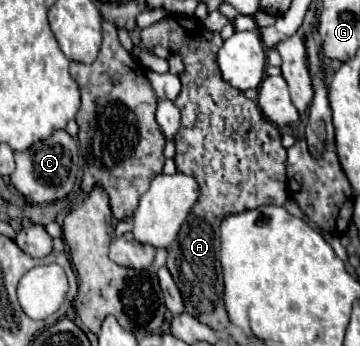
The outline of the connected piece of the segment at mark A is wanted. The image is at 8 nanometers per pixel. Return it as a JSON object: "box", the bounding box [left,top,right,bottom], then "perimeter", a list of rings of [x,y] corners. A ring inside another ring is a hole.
{"box":[140,16,288,330],"perimeter":[[[166,16],[158,20],[156,24],[144,28],[140,32],[140,40],[146,48],[154,46],[166,46],[174,54],[180,54],[184,62],[184,72],[180,74],[182,82],[182,92],[174,100],[174,104],[180,108],[180,130],[174,138],[176,142],[176,170],[180,174],[192,176],[198,186],[200,186],[200,196],[190,214],[186,216],[178,238],[172,242],[168,248],[168,262],[166,268],[170,270],[176,286],[182,292],[186,312],[200,320],[202,324],[210,326],[212,330],[226,330],[230,320],[226,316],[226,308],[222,302],[222,290],[224,284],[218,280],[220,276],[220,222],[224,214],[230,212],[242,212],[250,210],[262,204],[274,204],[282,206],[288,200],[288,190],[286,190],[286,148],[282,146],[280,132],[272,122],[268,122],[258,108],[254,100],[248,100],[240,90],[234,90],[228,86],[222,76],[220,68],[216,66],[216,52],[222,46],[222,38],[218,32],[206,30],[198,20],[194,18],[182,18],[182,16]]]}

